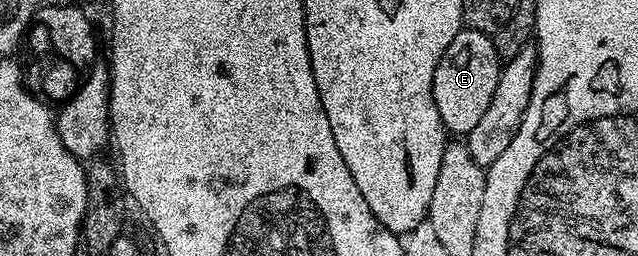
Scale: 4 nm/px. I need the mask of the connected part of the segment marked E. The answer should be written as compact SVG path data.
M462 28L458 36L450 40L450 48L446 48L434 72L432 85L438 116L449 135L467 136L478 125L478 120L482 120L486 108L490 108L490 100L494 100L494 88L498 88L501 69L502 59L491 37L481 30Z

